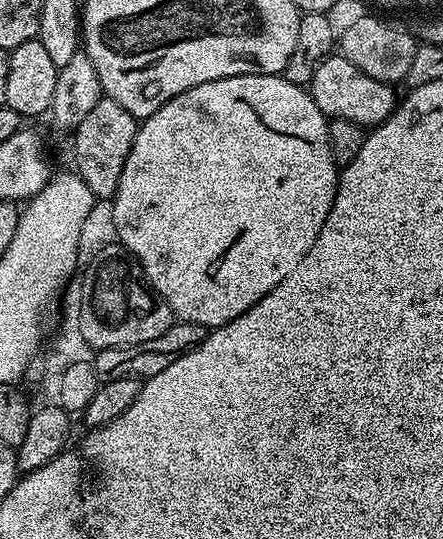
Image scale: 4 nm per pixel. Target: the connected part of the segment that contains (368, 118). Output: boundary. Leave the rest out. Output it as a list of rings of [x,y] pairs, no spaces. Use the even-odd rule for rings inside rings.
[[[332,56],[323,61],[313,72],[309,87],[311,98],[317,108],[328,119],[344,118],[364,128],[374,128],[394,112],[397,105],[396,87],[390,82],[382,82],[373,76],[365,76],[350,60],[342,56]]]

